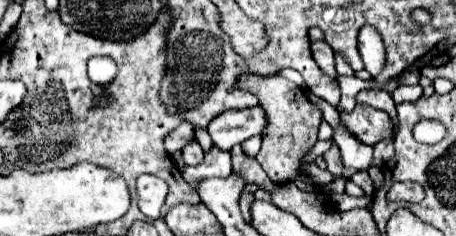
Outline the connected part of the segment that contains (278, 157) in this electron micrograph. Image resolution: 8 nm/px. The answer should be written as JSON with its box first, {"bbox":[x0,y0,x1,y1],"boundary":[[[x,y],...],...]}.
{"bbox":[239,73,323,183],"boundary":[[[244,73],[240,76],[239,84],[258,95],[260,105],[268,115],[268,127],[262,131],[262,149],[256,155],[258,163],[276,183],[294,179],[298,175],[300,159],[310,153],[318,141],[318,125],[323,119],[320,108],[309,100],[304,90],[279,75],[264,77]]]}

